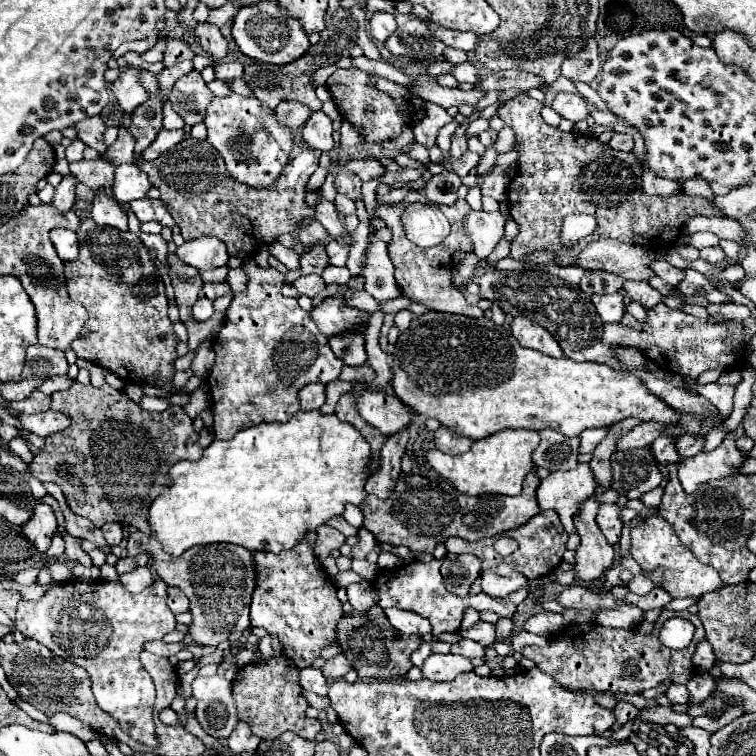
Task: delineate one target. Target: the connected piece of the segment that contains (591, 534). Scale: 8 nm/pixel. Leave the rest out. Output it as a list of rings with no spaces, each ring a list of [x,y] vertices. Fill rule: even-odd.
[[[592,494],[580,508],[580,514],[576,514],[576,532],[580,534],[580,546],[576,548],[576,576],[584,582],[604,578],[606,568],[614,560],[614,548],[596,524],[598,506],[600,502],[596,494]]]

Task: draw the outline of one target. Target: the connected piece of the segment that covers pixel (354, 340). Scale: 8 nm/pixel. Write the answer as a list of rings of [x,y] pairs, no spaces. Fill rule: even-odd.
[[[346,330],[344,334],[328,338],[332,352],[348,366],[366,364],[366,350],[364,350],[364,330]]]

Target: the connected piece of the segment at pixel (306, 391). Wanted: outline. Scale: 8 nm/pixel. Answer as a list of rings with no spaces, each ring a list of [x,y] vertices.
[[[308,384],[300,390],[300,406],[302,410],[318,410],[326,400],[324,384]]]

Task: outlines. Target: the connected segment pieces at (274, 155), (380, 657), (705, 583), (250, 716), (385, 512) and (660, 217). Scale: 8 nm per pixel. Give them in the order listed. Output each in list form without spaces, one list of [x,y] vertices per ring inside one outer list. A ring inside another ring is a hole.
[[[230,92],[224,98],[214,98],[206,110],[204,124],[208,128],[208,142],[224,158],[232,178],[252,188],[274,186],[276,178],[280,178],[284,166],[288,164],[290,150],[296,144],[294,130],[280,126],[276,110],[264,106],[256,96]]]
[[[372,606],[368,612],[348,612],[340,618],[336,630],[336,642],[342,648],[342,654],[352,662],[360,678],[392,678],[404,676],[412,668],[410,654],[422,644],[418,634],[400,634],[392,628],[380,606]]]
[[[650,516],[646,520],[642,520],[632,532],[632,548],[630,554],[632,558],[640,564],[640,568],[644,572],[650,572],[654,568],[664,568],[664,584],[662,588],[672,596],[672,598],[702,598],[704,594],[712,592],[712,590],[720,590],[726,582],[722,582],[722,578],[716,574],[716,570],[712,570],[710,566],[702,564],[696,560],[696,556],[692,554],[692,550],[688,550],[680,538],[676,538],[676,532],[672,532],[672,526],[668,526],[666,518],[660,516]]]
[[[284,656],[270,658],[260,664],[246,664],[236,672],[232,684],[232,696],[238,708],[238,718],[244,720],[250,730],[264,740],[276,738],[284,732],[294,732],[302,738],[316,740],[316,734],[320,732],[320,720],[304,716],[308,702],[302,698],[300,692],[302,688],[298,684],[298,670],[292,670],[286,664]]]
[[[400,472],[396,488],[386,500],[376,498],[374,494],[366,494],[366,500],[362,502],[364,526],[374,534],[378,542],[388,542],[392,546],[406,546],[414,552],[434,552],[436,544],[444,542],[450,536],[458,536],[470,542],[486,536],[498,536],[506,530],[514,530],[526,524],[532,516],[540,512],[534,496],[538,482],[540,478],[536,474],[530,474],[524,480],[522,494],[518,496],[500,496],[500,494],[466,496],[454,490],[454,486],[444,478],[430,480],[420,474]]]
[[[516,96],[498,108],[498,116],[514,128],[522,152],[516,178],[512,178],[508,186],[510,214],[520,226],[510,246],[510,256],[514,260],[544,248],[556,250],[556,254],[570,254],[574,248],[582,248],[582,242],[570,248],[560,244],[562,220],[572,212],[586,212],[598,220],[596,230],[584,238],[586,244],[598,238],[614,238],[630,244],[646,244],[646,248],[652,250],[674,246],[684,224],[696,214],[720,214],[708,200],[704,202],[702,196],[690,196],[682,190],[664,198],[646,194],[642,188],[642,164],[634,152],[620,152],[594,136],[571,132],[573,123],[567,119],[562,119],[558,128],[548,126],[540,116],[542,106],[544,104],[534,98]]]

